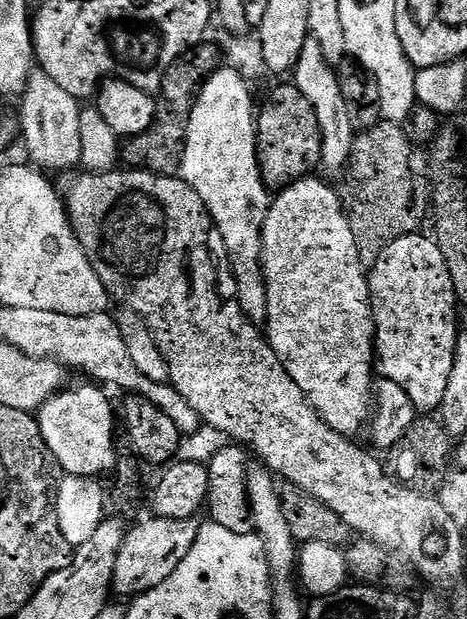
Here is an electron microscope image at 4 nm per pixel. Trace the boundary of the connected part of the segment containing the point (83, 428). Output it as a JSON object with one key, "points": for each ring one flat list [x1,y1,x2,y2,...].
{"points":[[91,383,83,384,87,385,80,389,67,387,48,398,37,410,37,420,49,451,64,474,95,477,103,461,111,461,115,457,117,417,111,414,111,401,102,393,102,388]]}

